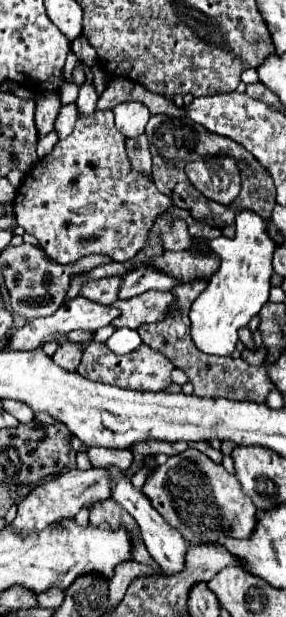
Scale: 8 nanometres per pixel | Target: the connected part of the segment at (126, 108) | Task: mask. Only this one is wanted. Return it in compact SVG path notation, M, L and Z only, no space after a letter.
M122 102L112 112L114 112L116 128L126 138L136 138L136 136L144 134L144 128L148 124L150 112L142 102Z

